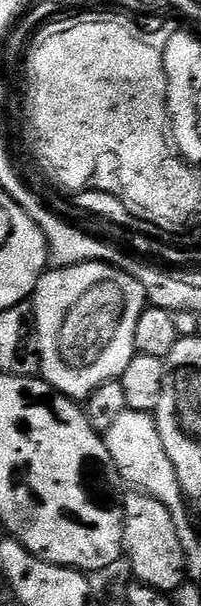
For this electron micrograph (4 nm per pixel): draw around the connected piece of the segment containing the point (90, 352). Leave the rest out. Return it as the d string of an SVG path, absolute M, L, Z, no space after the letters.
M83 261L77 265L67 265L63 268L51 267L34 284L33 301L35 297L35 309L33 308L33 324L37 338L39 373L43 380L48 381L57 392L64 393L72 399L86 399L90 397L93 391L97 391L97 387L101 387L110 381L118 381L122 377L125 367L129 367L129 363L135 358L135 331L137 319L143 314L145 308L145 291L137 281L135 283L129 274L114 269L113 265L102 261Z

